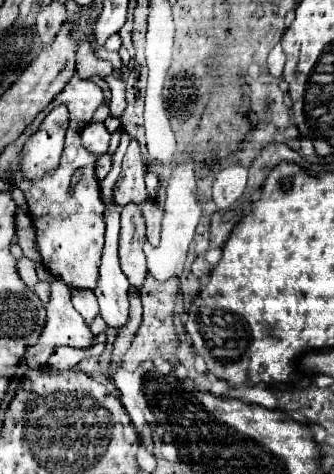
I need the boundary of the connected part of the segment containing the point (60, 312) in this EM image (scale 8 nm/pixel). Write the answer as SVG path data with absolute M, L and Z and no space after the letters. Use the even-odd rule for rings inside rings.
M55 278L51 282L51 300L47 304L47 326L43 328L43 334L41 334L37 346L27 348L25 366L29 366L29 368L45 366L45 362L47 362L47 358L55 346L71 346L71 348L87 350L93 344L95 344L95 334L91 332L91 326L83 320L83 316L71 304L71 288Z

